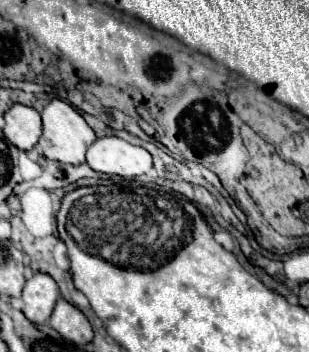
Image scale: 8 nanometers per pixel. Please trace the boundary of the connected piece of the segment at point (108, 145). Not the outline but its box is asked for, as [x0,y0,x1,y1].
[86,137,152,177]

